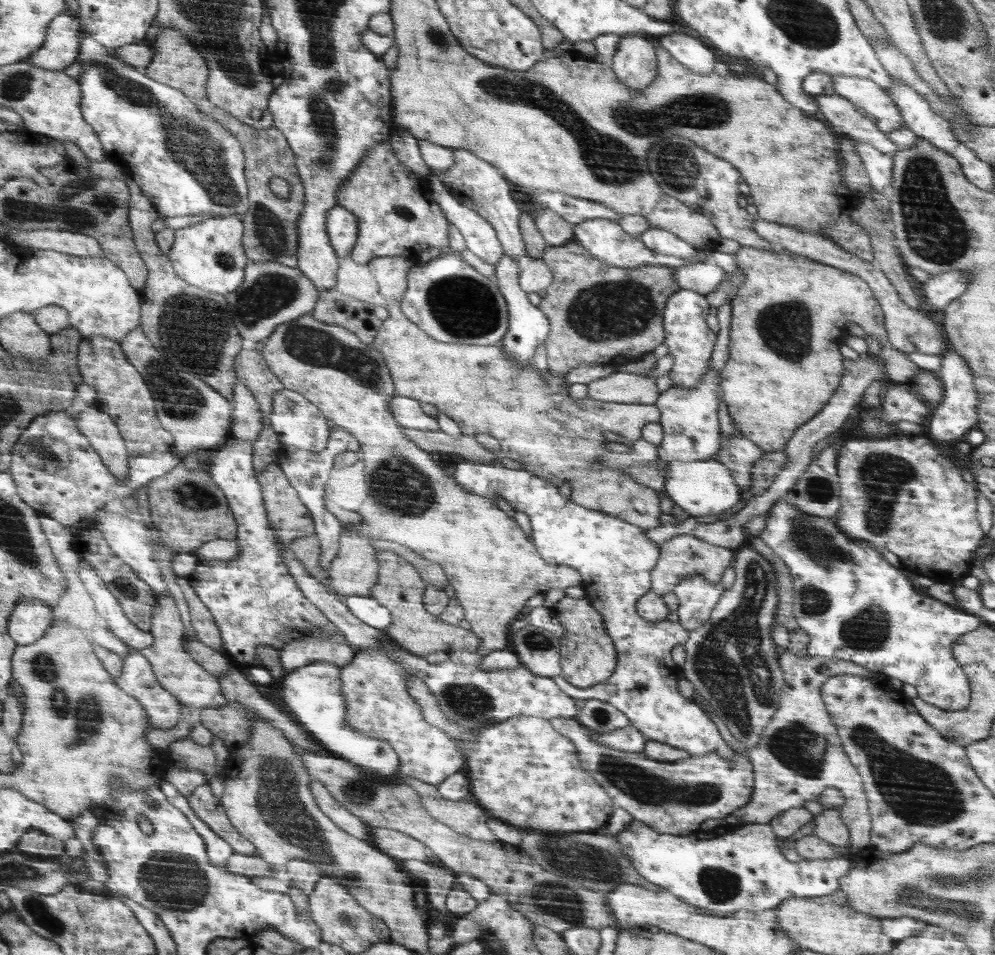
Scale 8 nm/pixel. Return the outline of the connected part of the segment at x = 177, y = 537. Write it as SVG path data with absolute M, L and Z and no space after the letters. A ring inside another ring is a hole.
M180 464L168 476L156 478L147 494L152 522L162 528L166 546L180 553L192 553L216 539L235 540L239 528L224 489L208 471L187 468Z

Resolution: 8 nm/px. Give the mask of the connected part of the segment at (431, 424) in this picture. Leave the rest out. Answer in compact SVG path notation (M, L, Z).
M399 395L392 396L388 411L405 429L414 428L423 432L437 432L439 430L436 418L426 415L422 411L421 404L416 400Z

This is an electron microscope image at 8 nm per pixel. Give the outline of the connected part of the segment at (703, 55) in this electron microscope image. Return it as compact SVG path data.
M672 32L658 37L658 42L671 57L683 63L688 70L695 71L696 74L713 72L715 66L712 50L704 46L702 41L684 33Z

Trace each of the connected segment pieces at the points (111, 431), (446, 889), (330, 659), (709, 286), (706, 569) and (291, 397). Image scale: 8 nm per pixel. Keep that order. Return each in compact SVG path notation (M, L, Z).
M100 405L88 407L83 413L74 416L80 432L90 440L92 446L104 459L106 467L118 480L127 480L131 474L131 456L127 439L116 424L115 418L100 409Z
M415 859L402 860L400 867L404 867L406 875L410 875L412 879L420 879L423 885L429 889L428 904L440 914L452 918L451 922L456 922L460 918L458 915L448 913L446 909L448 894L457 884L458 874L443 865L434 866Z
M312 636L293 640L278 652L280 664L286 674L317 661L346 666L355 655L351 645L346 642Z
M714 262L688 263L674 269L673 279L680 289L698 291L705 296L718 289L725 276Z
M692 535L676 536L662 544L658 564L652 569L652 590L656 594L668 594L684 579L701 576L711 583L718 584L724 570L735 560L736 549L714 546L708 541L695 538Z
M282 388L282 391L272 398L272 414L269 422L270 428L278 435L283 447L292 446L314 453L326 447L332 430L332 425L326 416L314 404L310 404L302 394L288 388Z

